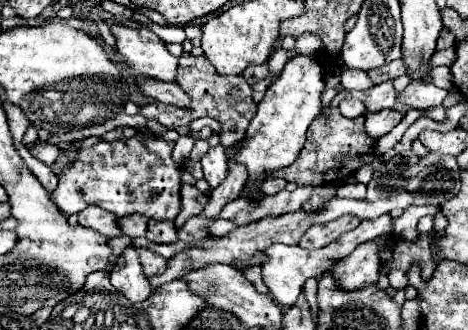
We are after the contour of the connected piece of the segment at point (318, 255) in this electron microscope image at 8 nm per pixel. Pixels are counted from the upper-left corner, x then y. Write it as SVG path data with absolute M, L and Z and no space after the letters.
M382 215L374 221L362 221L354 231L342 235L338 241L332 241L330 245L322 247L322 249L302 249L298 245L270 245L264 253L266 253L266 261L260 265L262 269L262 279L266 283L266 287L270 289L270 295L286 305L286 307L292 307L306 283L308 277L320 277L330 265L332 261L336 259L344 259L348 257L360 243L364 241L370 241L370 239L376 239L378 235L384 235L384 233L390 233L392 231L392 217L390 215Z

